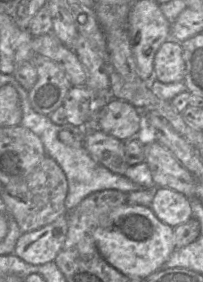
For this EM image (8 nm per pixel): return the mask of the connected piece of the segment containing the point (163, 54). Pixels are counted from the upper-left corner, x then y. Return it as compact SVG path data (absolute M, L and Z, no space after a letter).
M168 39L154 57L153 79L159 82L181 82L185 75L185 62L180 42Z

